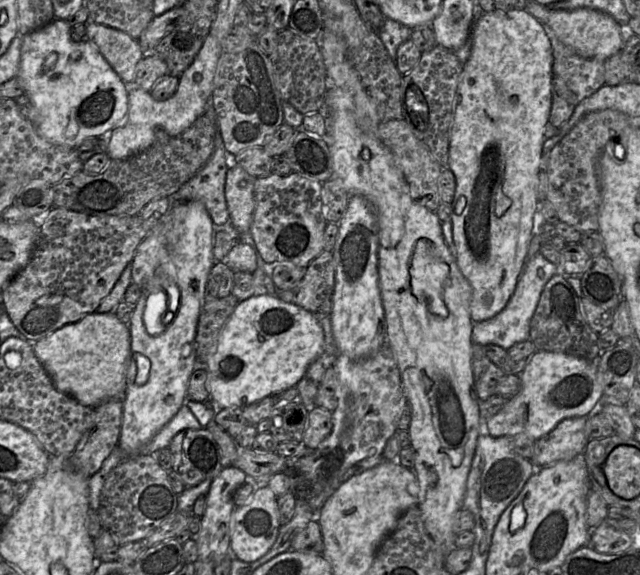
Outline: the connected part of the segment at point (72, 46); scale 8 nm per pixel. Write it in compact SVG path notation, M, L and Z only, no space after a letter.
M54 19L49 24L22 37L20 67L17 76L21 81L21 84L25 90L25 94L29 96L31 104L35 107L38 113L38 123L36 125L37 131L41 134L42 137L52 143L76 148L84 139L90 136L101 136L103 133L106 133L120 125L128 113L129 86L113 70L113 68L105 60L94 43L89 40L75 41L72 39L71 26L67 23L66 20Z

